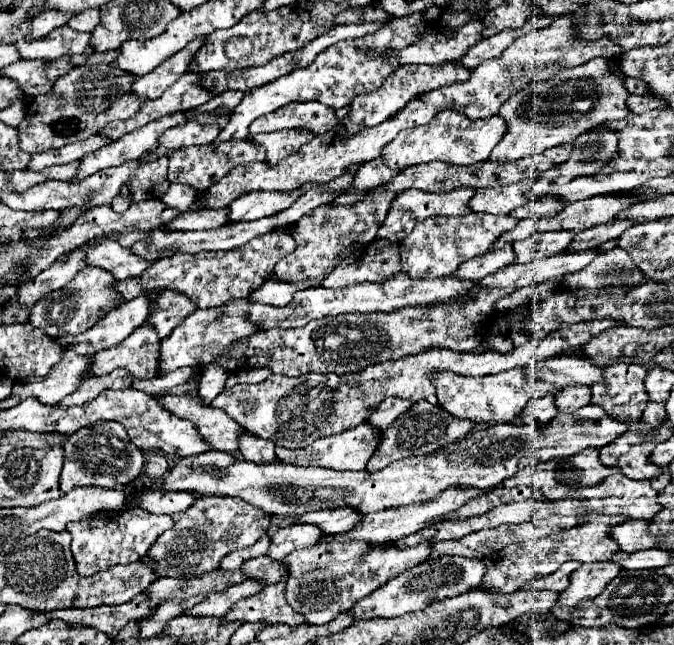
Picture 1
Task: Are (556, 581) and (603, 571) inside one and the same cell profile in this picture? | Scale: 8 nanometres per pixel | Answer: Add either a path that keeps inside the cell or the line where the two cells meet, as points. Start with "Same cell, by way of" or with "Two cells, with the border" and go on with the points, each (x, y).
Two cells, with the border (560, 593), (564, 592), (567, 589), (567, 586), (570, 584), (571, 574), (574, 574), (575, 570), (578, 570), (579, 566), (581, 566), (582, 563)

